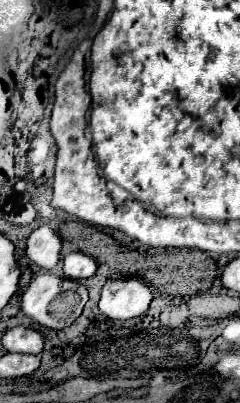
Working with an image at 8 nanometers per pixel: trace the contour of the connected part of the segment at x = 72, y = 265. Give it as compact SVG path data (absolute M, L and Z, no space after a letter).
M80 251L68 253L68 255L64 257L62 265L64 265L64 275L66 275L68 279L74 279L74 281L92 277L92 275L96 273L96 267L98 267L92 257L88 257L88 255L80 253Z

